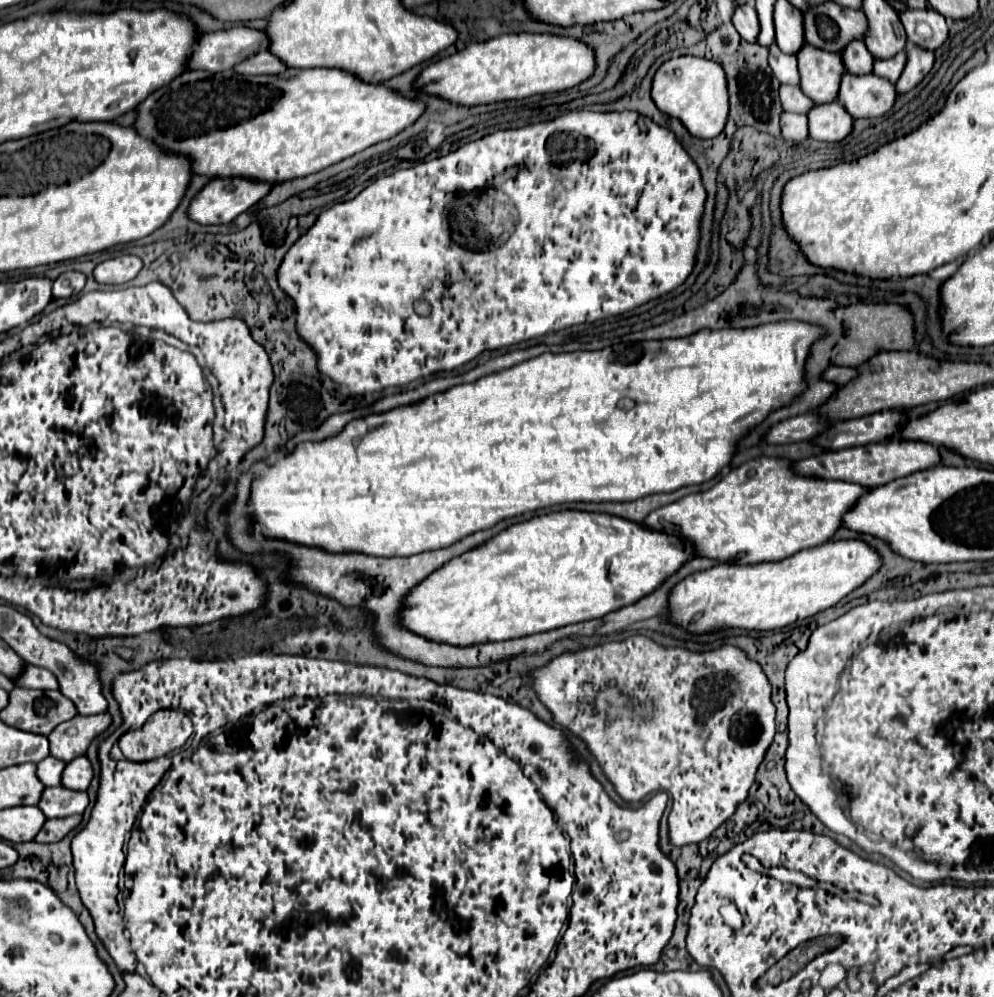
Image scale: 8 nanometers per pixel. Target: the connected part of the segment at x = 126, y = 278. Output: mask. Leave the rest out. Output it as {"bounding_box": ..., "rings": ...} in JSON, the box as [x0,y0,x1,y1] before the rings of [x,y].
{"bounding_box":[94,256,142,284],"rings":[[[118,256],[100,262],[94,268],[94,280],[98,284],[124,284],[130,282],[142,270],[142,262],[138,256]]]}

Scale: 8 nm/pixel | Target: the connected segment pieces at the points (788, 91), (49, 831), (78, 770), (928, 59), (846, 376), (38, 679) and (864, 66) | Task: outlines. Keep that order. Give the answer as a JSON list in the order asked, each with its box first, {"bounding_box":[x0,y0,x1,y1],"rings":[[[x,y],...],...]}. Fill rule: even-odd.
[{"bounding_box":[780,84,814,114],"rings":[[[780,84],[780,102],[786,112],[796,112],[796,114],[808,114],[808,110],[814,106],[814,102],[802,94],[798,86],[786,86]]]},{"bounding_box":[36,816,82,842],"rings":[[[68,816],[68,818],[56,818],[46,820],[40,832],[36,834],[36,842],[56,842],[62,840],[70,830],[74,830],[82,822],[82,816]]]},{"bounding_box":[62,756,92,792],"rings":[[[78,756],[76,760],[68,762],[62,772],[62,786],[64,788],[84,792],[90,786],[90,780],[92,780],[92,766],[86,756]]]},{"bounding_box":[896,46,934,92],"rings":[[[914,46],[906,52],[906,66],[904,66],[904,72],[900,74],[900,80],[896,82],[896,88],[898,92],[908,92],[912,90],[918,82],[922,82],[922,78],[932,70],[932,64],[934,64],[934,54],[920,48],[920,46]]]},{"bounding_box":[823,366,858,385],"rings":[[[831,366],[823,374],[823,378],[837,385],[844,385],[858,376],[858,371],[852,367]]]},{"bounding_box":[14,664,58,690],"rings":[[[24,664],[24,676],[18,676],[14,680],[14,686],[20,688],[38,688],[38,690],[56,690],[58,680],[52,676],[52,672],[44,668],[36,668],[34,664]]]},{"bounding_box":[840,40,874,74],"rings":[[[854,40],[852,44],[848,44],[848,48],[840,52],[840,58],[844,60],[844,68],[850,74],[870,74],[872,72],[874,56],[868,52],[862,40]]]}]

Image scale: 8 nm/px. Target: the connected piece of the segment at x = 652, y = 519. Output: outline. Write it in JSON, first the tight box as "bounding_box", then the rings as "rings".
{"bounding_box":[644,456,868,564],"rings":[[[760,456],[760,458],[754,458],[734,470],[730,470],[726,476],[722,476],[722,480],[718,484],[714,484],[710,490],[706,492],[698,492],[698,494],[690,494],[690,496],[684,496],[682,500],[678,502],[672,502],[668,506],[662,506],[654,512],[650,512],[650,516],[644,520],[644,526],[650,528],[650,530],[660,530],[660,532],[668,532],[672,536],[680,536],[682,540],[688,540],[694,548],[694,556],[700,556],[700,558],[710,558],[710,560],[718,560],[718,562],[726,562],[726,564],[758,564],[758,562],[776,562],[776,560],[782,560],[782,558],[788,558],[804,548],[812,548],[812,546],[820,546],[824,544],[826,540],[832,538],[832,532],[836,532],[840,526],[842,526],[842,516],[844,512],[848,512],[856,500],[866,494],[868,488],[860,486],[860,484],[850,484],[850,482],[838,482],[838,480],[818,480],[818,478],[804,478],[804,476],[798,476],[790,470],[790,460],[778,460],[778,458],[766,458],[766,456]]]}

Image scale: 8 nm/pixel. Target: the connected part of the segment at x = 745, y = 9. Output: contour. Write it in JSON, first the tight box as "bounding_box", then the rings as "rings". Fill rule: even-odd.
{"bounding_box":[732,2,760,42],"rings":[[[750,2],[750,4],[740,4],[740,6],[734,10],[732,26],[736,28],[736,32],[738,32],[746,42],[756,40],[760,28],[758,28],[758,18],[756,18],[756,10],[754,10],[754,2]]]}

